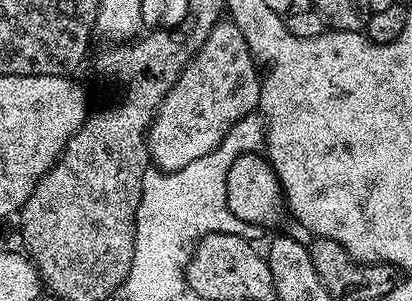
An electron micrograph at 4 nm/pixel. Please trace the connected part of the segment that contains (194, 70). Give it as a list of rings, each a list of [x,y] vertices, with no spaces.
[[[217,21],[212,26],[208,40],[201,45],[199,51],[189,60],[184,71],[178,76],[176,83],[160,102],[152,123],[148,126],[148,157],[159,170],[177,171],[190,161],[198,161],[198,157],[206,157],[222,141],[222,137],[239,119],[253,114],[260,105],[260,84],[262,71],[255,57],[250,53],[246,41],[239,29],[231,21]]]

